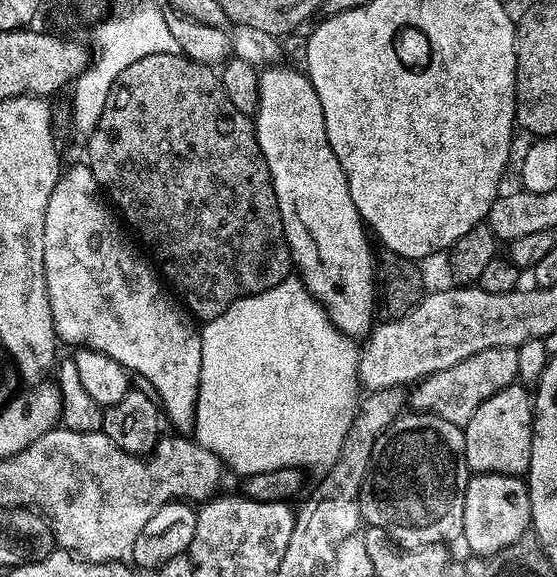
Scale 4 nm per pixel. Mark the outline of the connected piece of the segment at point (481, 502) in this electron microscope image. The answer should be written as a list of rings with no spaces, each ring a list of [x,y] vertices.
[[[475,474],[465,488],[462,541],[472,555],[501,552],[531,530],[531,505],[527,483],[513,474]]]

